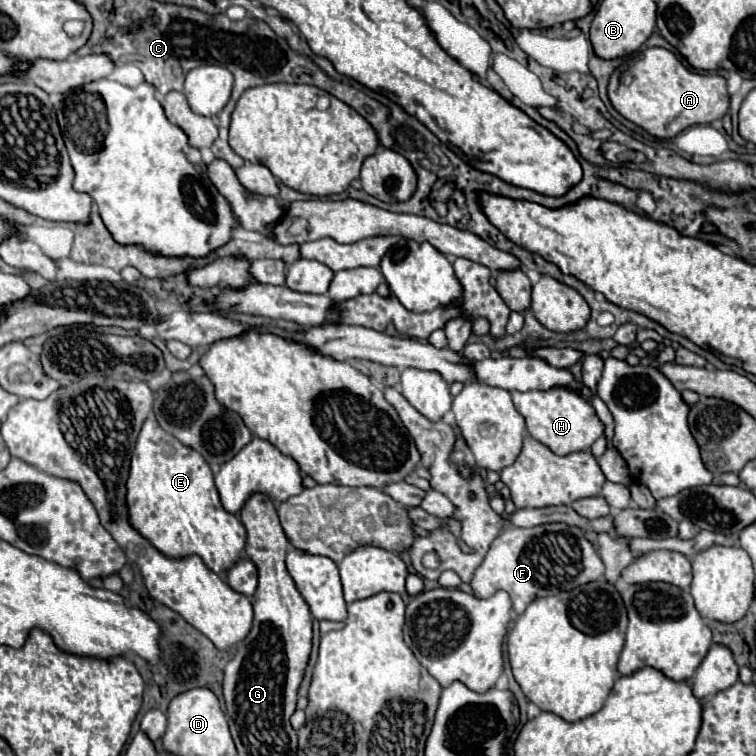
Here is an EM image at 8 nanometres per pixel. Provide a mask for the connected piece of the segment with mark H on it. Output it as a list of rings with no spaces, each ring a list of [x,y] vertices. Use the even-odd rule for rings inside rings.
[[[555,386],[549,390],[529,390],[529,392],[511,392],[513,404],[517,412],[527,422],[527,432],[537,438],[539,442],[545,442],[555,454],[571,454],[577,450],[589,450],[591,444],[603,434],[603,424],[595,414],[595,408],[591,402],[577,390]]]

